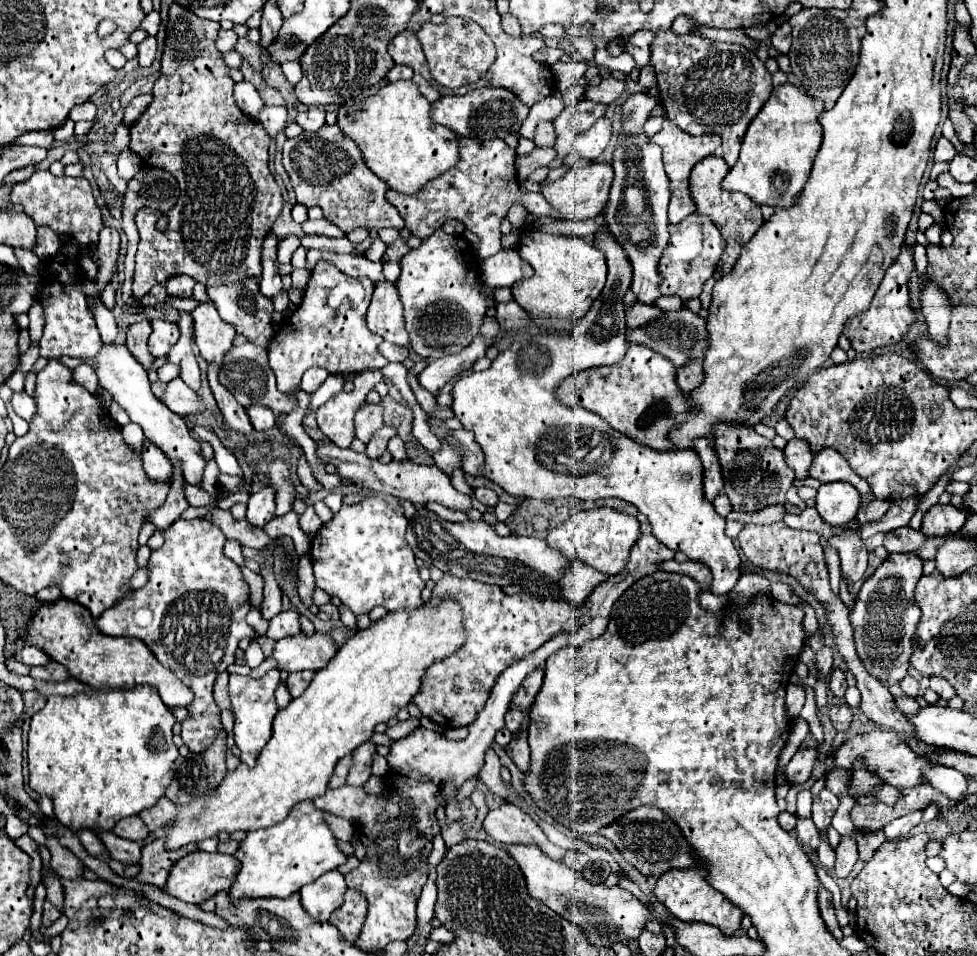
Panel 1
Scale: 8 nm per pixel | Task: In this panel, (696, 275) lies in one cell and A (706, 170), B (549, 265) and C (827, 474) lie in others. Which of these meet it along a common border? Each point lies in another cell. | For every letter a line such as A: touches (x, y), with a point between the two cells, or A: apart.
A: touches (720, 233)
B: apart
C: apart

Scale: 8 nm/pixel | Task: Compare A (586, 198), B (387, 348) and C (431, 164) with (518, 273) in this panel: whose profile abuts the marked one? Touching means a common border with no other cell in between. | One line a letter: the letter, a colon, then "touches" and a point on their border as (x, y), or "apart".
A: apart
B: apart
C: apart

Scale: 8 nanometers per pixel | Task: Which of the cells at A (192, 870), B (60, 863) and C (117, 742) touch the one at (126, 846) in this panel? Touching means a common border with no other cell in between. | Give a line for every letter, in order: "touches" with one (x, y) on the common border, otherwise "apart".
A: apart
B: apart
C: touches (102, 830)

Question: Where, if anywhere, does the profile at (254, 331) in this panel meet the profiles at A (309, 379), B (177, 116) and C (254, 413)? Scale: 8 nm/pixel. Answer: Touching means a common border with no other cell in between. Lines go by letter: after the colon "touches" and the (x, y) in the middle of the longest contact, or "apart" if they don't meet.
A: apart
B: touches (233, 282)
C: apart

